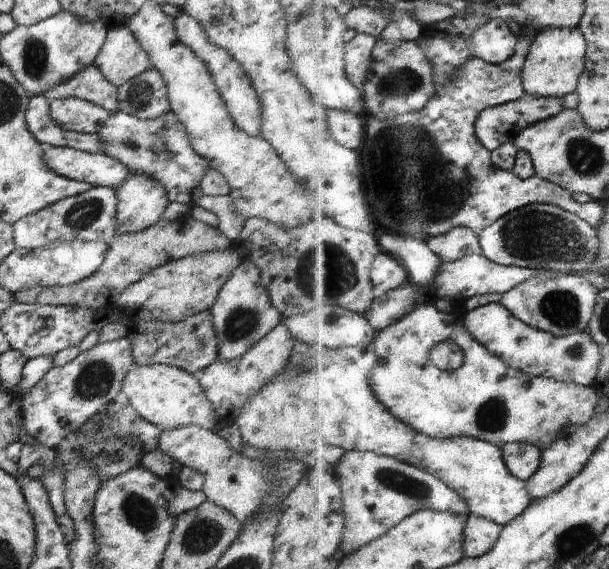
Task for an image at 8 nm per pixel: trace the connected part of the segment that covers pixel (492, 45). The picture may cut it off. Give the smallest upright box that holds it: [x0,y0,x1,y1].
[471,19,519,64]

